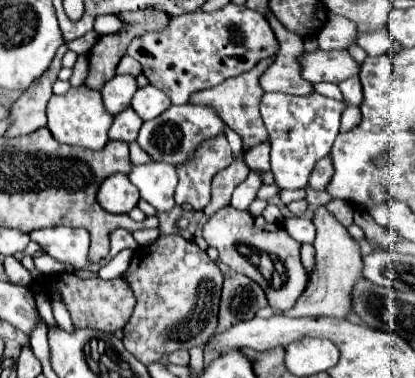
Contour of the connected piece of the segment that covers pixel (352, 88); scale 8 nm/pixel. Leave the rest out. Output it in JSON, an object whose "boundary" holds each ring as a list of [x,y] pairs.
{"boundary":[[[358,75],[344,79],[338,87],[340,87],[346,103],[360,105],[360,101],[362,101],[362,83],[360,83],[360,77]]]}

